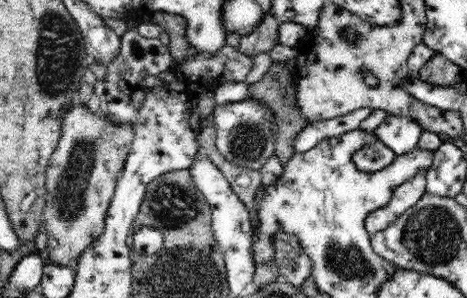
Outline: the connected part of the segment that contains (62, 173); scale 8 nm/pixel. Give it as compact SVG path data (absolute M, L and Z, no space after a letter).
M70 105L64 113L62 131L59 132L59 141L54 155L50 156L50 162L46 171L46 208L44 209L44 220L46 231L48 231L48 251L50 259L56 265L68 265L72 257L78 257L86 251L88 246L104 233L106 215L109 214L110 203L114 197L116 184L130 150L130 145L135 136L132 123L108 123L106 119L98 119L88 105L86 107L74 107Z

